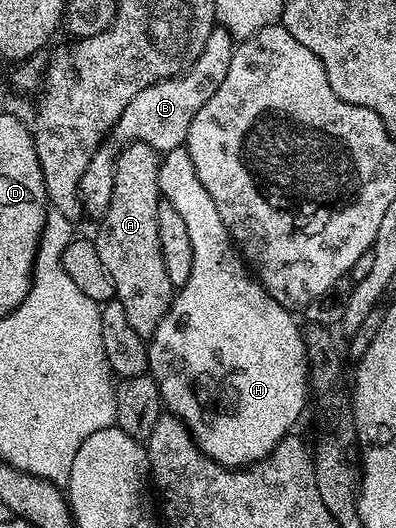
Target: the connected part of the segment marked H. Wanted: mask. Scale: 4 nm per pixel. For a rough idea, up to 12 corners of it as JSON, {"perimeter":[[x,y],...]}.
{"perimeter":[[185,146],[158,187],[192,272],[148,340],[163,407],[245,468],[311,397],[304,330]]}

